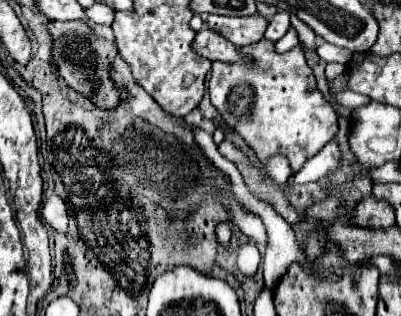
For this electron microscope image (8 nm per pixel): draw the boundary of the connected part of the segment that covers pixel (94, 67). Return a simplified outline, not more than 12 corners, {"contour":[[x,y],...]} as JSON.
{"contour":[[49,21],[69,87],[99,107],[121,97],[109,77],[113,45],[85,21]]}

